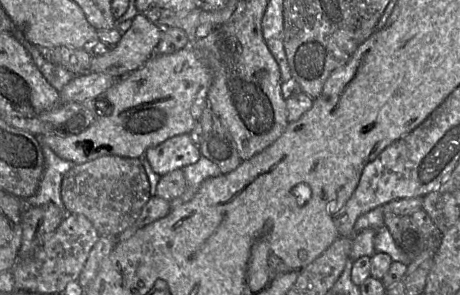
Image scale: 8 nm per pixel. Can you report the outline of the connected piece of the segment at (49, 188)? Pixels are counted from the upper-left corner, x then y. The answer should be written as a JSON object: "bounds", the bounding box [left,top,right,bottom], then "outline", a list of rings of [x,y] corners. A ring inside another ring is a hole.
{"bounds":[25,146,76,209],"outline":[[[41,146],[44,156],[44,171],[37,191],[25,199],[27,207],[54,204],[63,209],[61,183],[64,175],[76,165],[72,161],[60,158],[50,147]]]}

